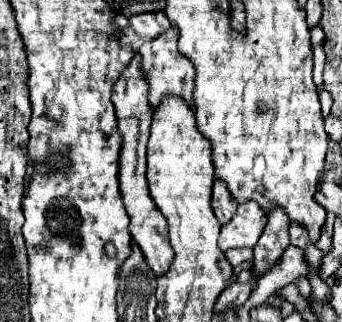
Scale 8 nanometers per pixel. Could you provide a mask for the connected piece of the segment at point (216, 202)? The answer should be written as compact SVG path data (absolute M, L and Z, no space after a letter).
M217 179L213 183L213 201L211 201L211 205L213 205L213 213L215 213L215 217L219 219L221 225L229 223L231 217L235 215L237 207L239 207L237 199L233 199L233 195L229 193L227 185L221 179Z

